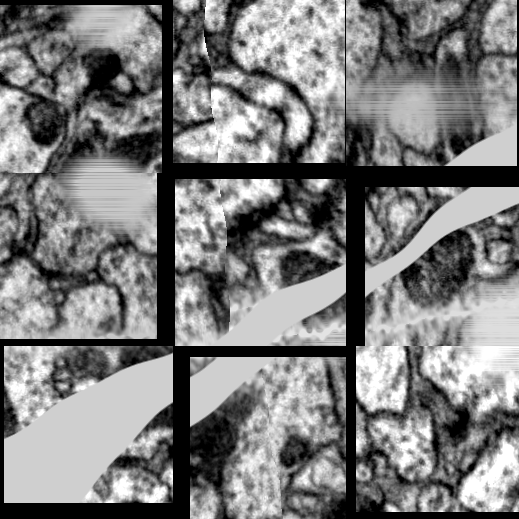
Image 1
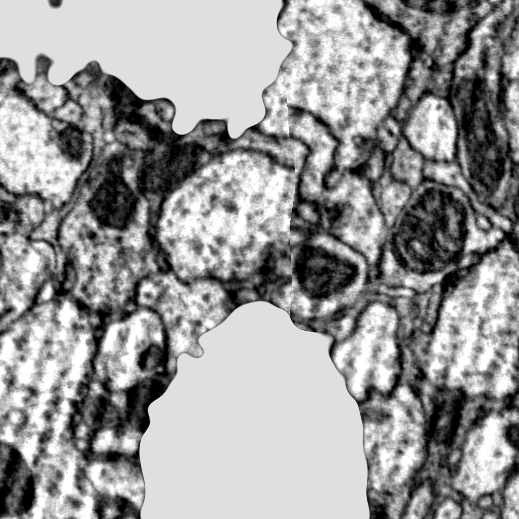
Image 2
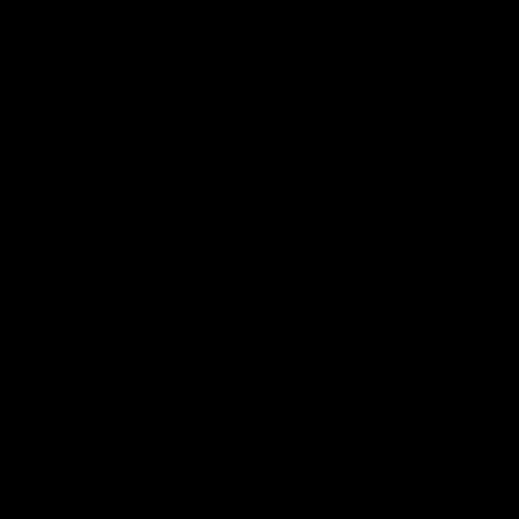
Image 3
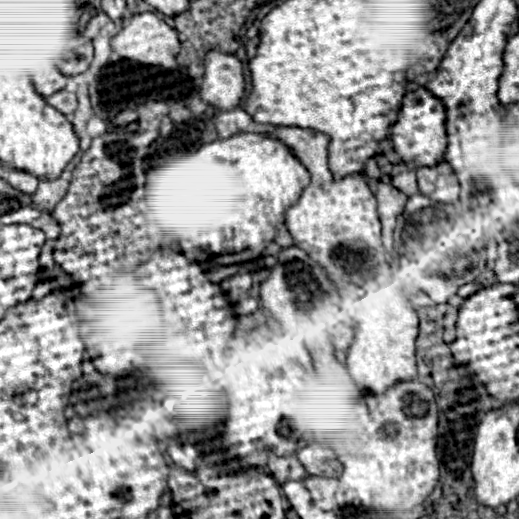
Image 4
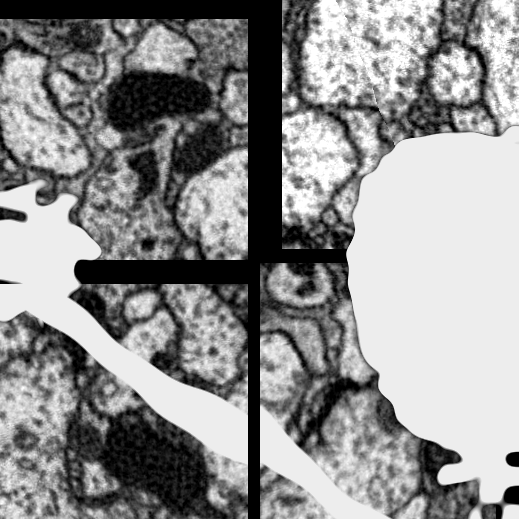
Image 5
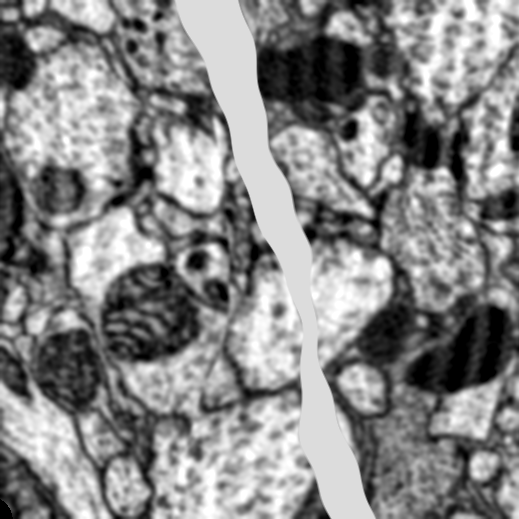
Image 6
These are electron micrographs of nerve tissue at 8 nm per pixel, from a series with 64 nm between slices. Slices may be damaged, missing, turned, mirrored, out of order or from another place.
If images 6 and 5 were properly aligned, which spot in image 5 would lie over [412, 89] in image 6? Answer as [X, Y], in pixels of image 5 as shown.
[71, 398]

